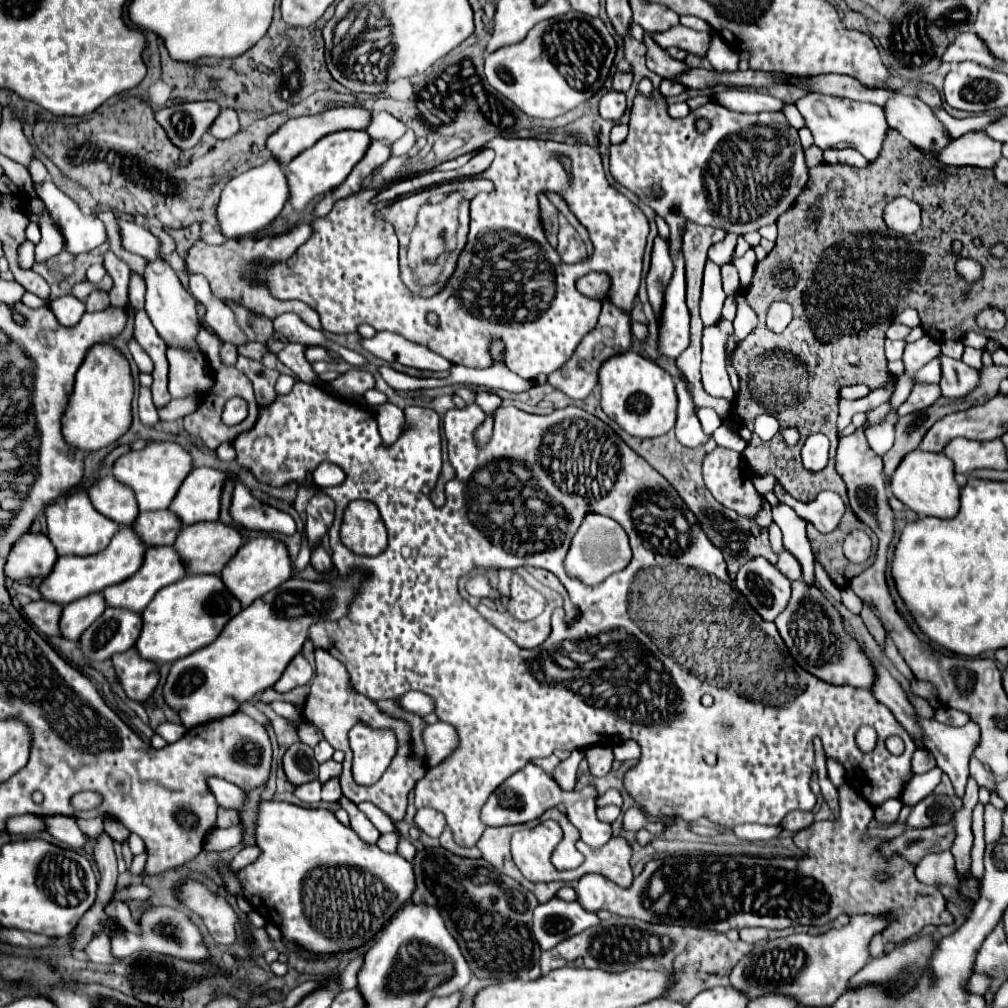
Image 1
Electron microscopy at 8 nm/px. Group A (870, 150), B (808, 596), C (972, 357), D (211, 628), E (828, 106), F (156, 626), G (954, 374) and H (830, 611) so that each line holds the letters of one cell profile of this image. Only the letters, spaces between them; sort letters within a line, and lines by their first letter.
A E
B H
C
D F
G

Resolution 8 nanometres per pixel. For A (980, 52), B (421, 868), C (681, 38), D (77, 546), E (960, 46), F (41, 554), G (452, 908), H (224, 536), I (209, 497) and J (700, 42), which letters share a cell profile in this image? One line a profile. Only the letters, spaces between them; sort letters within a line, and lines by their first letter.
A E
B G
C J
D
F
H
I

